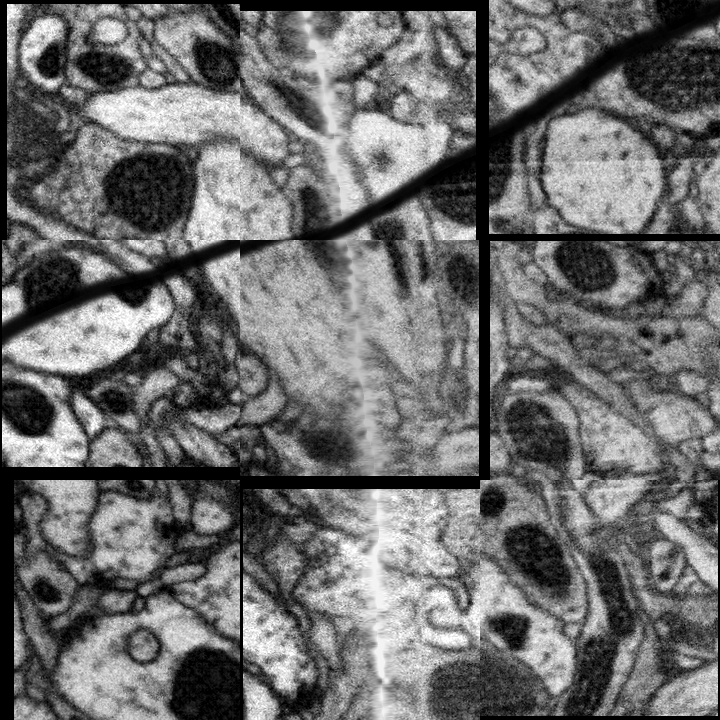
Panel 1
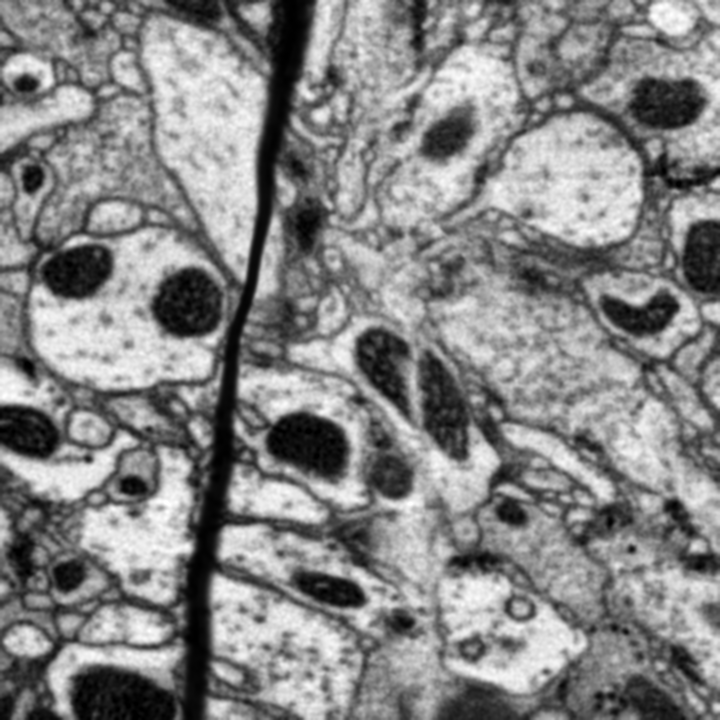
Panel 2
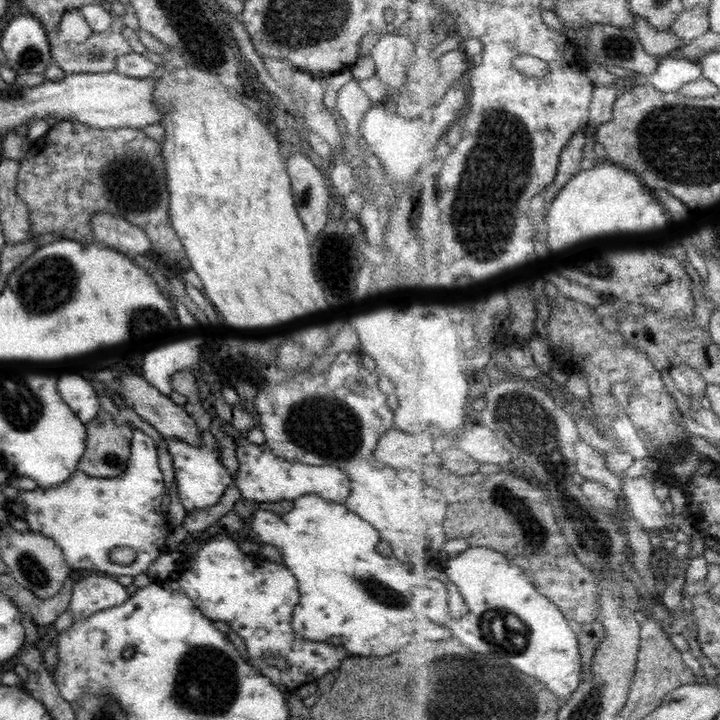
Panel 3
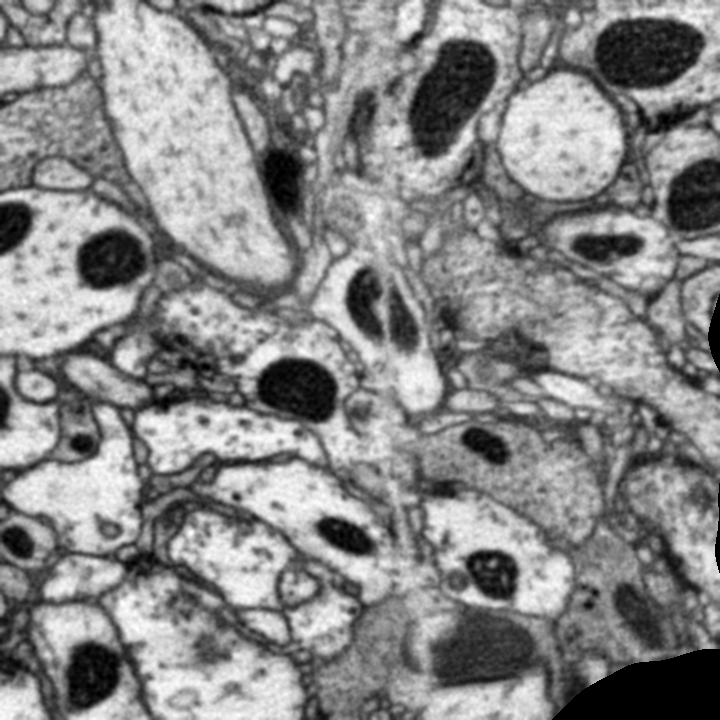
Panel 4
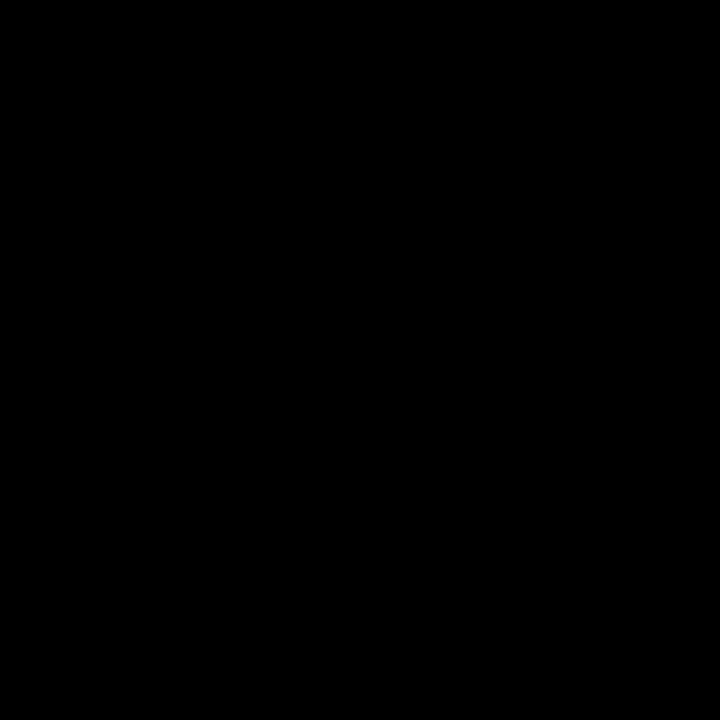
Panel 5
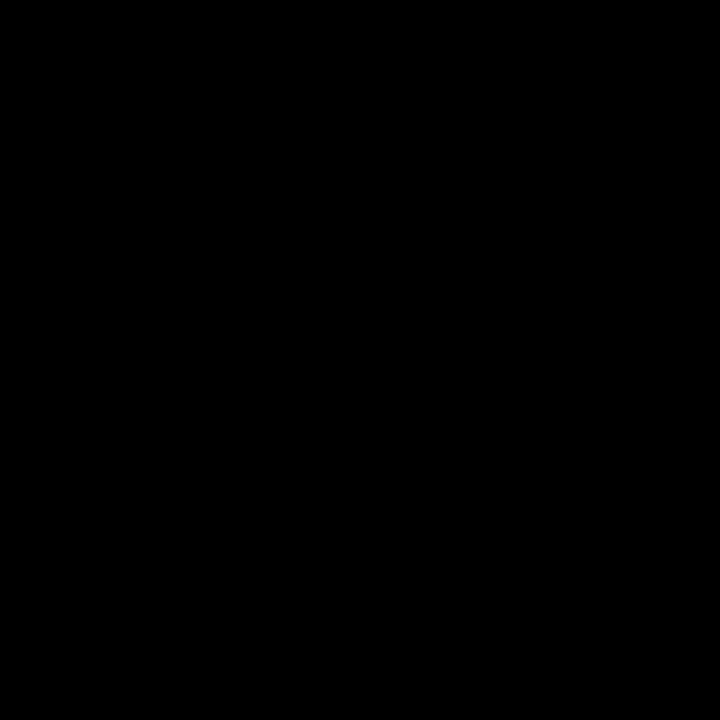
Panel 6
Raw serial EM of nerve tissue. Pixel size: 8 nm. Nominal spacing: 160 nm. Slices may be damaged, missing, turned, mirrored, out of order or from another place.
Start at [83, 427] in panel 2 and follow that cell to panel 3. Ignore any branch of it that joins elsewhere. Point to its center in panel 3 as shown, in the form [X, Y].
[79, 396]

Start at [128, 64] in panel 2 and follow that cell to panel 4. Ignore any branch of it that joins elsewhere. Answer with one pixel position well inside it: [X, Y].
[80, 33]

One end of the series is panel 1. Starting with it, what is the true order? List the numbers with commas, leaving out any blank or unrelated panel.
1, 3, 4, 2

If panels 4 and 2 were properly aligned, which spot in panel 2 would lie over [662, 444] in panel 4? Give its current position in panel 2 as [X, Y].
[691, 559]

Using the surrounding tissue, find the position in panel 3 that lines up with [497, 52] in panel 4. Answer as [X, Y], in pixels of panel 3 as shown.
[535, 132]

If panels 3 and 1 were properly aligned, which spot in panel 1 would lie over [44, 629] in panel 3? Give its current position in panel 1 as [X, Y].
[56, 636]

